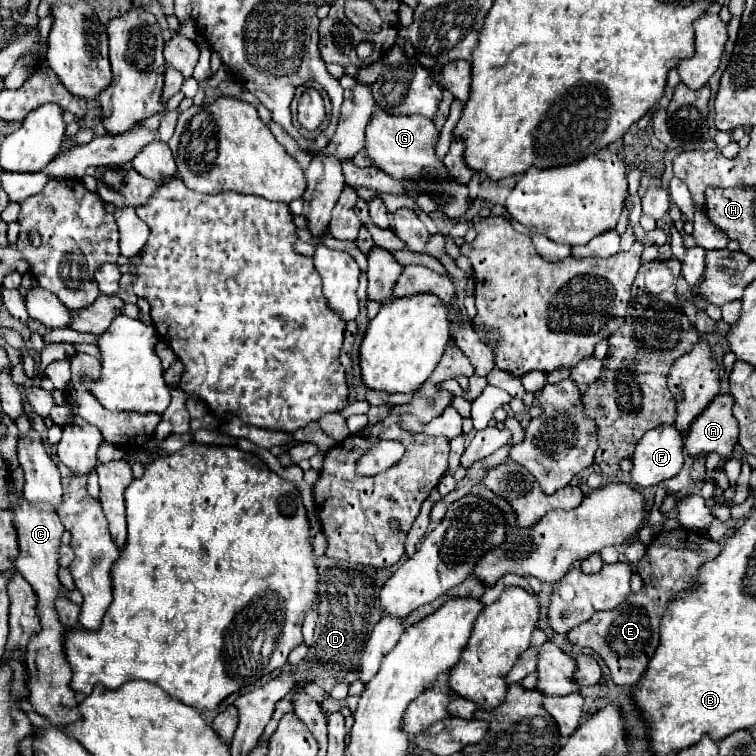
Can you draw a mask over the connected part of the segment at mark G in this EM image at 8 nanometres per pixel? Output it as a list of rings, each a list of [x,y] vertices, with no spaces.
[[[377,110],[371,116],[371,122],[367,124],[365,150],[369,158],[375,162],[375,166],[395,180],[403,180],[423,188],[423,194],[431,196],[447,218],[459,220],[473,206],[473,200],[467,196],[467,184],[455,182],[449,174],[443,176],[443,160],[435,154],[437,144],[439,144],[439,130],[427,118],[391,116]]]

